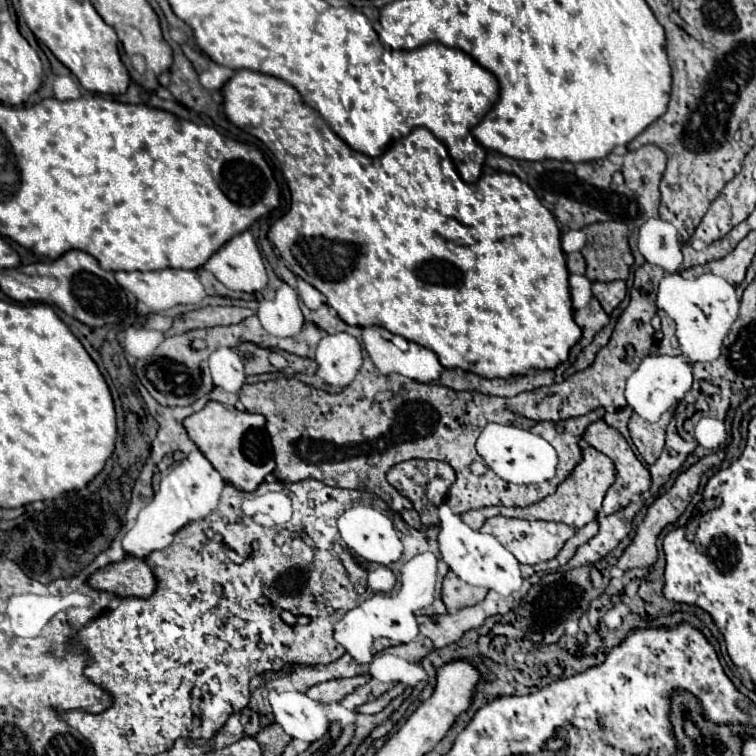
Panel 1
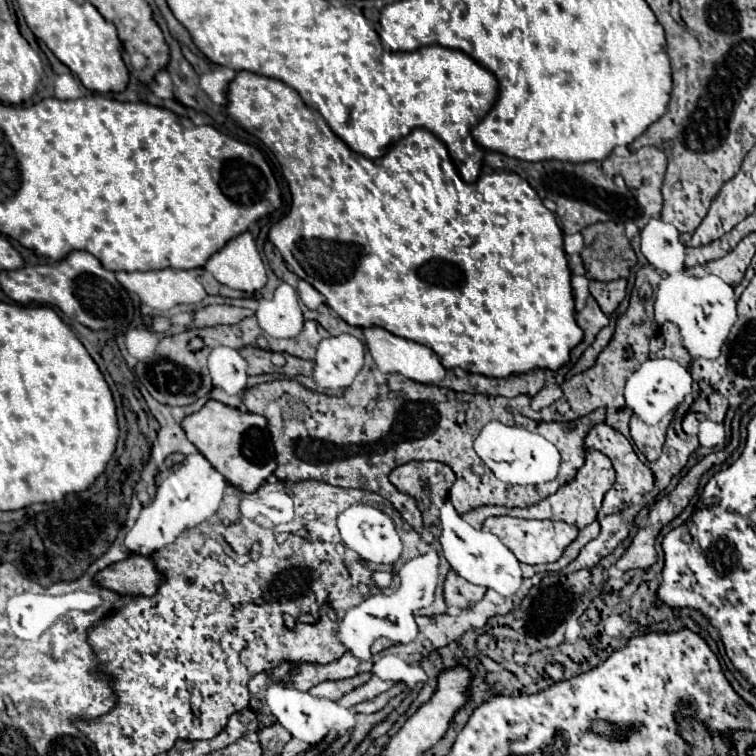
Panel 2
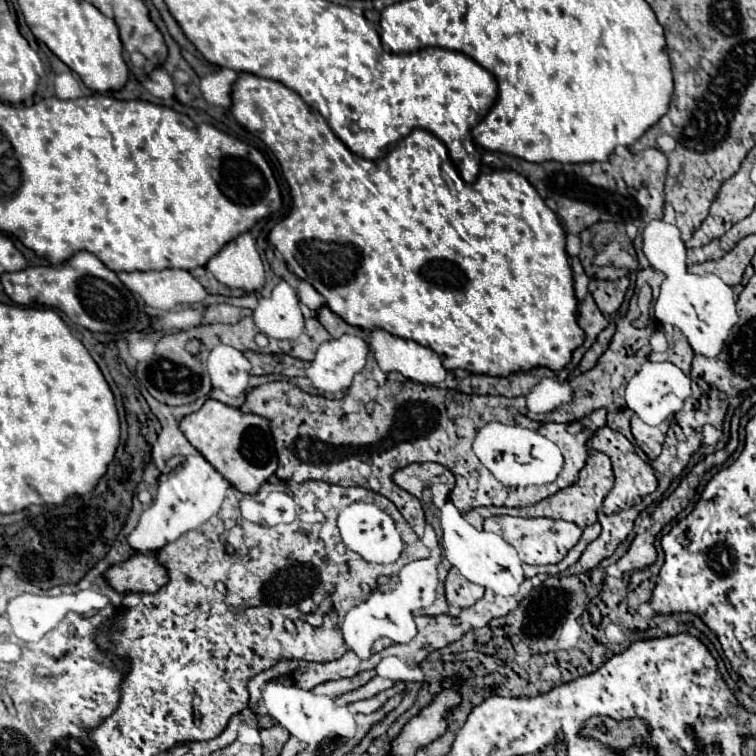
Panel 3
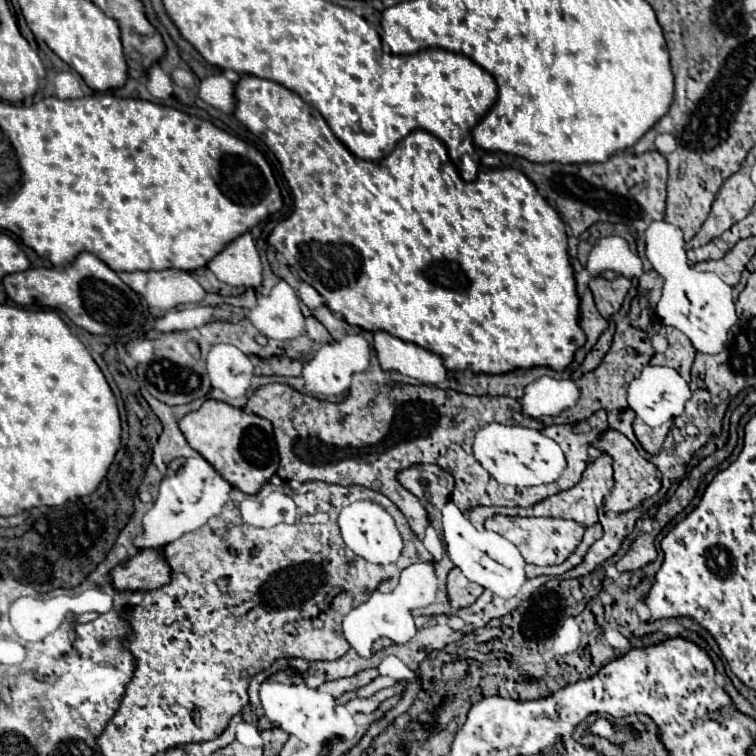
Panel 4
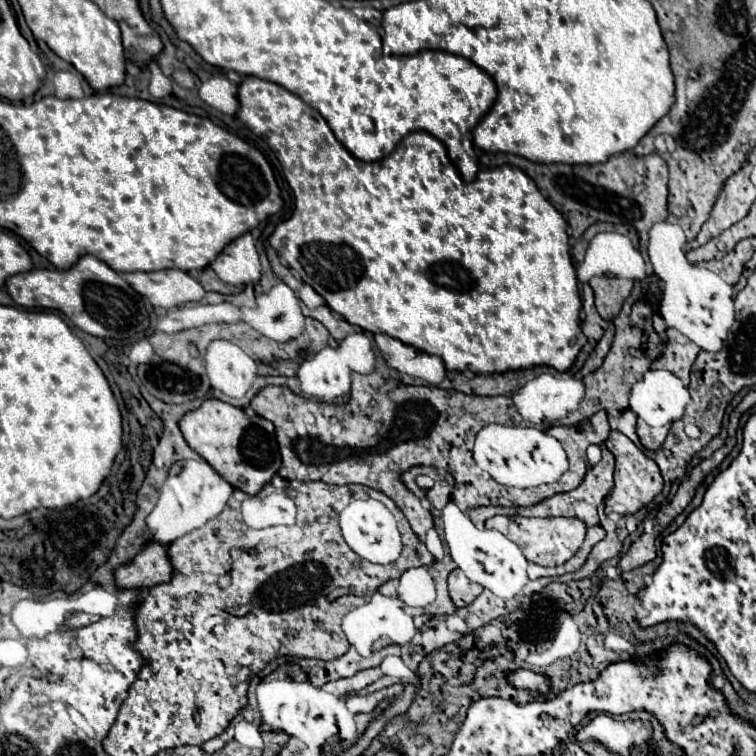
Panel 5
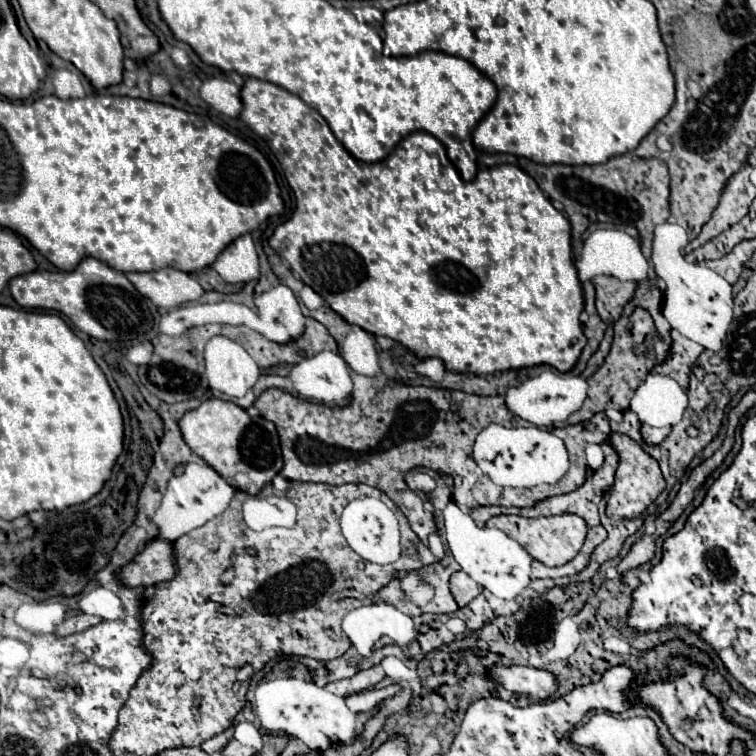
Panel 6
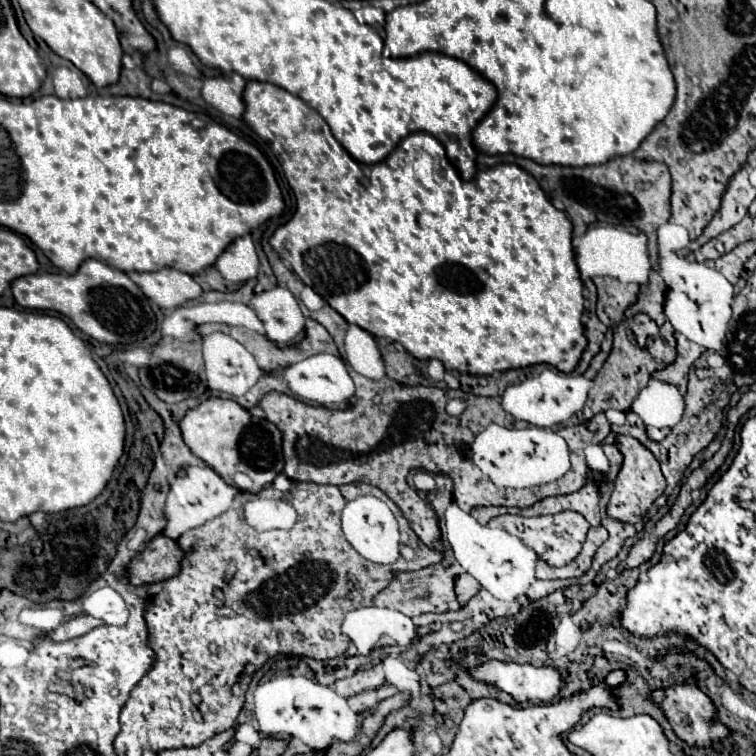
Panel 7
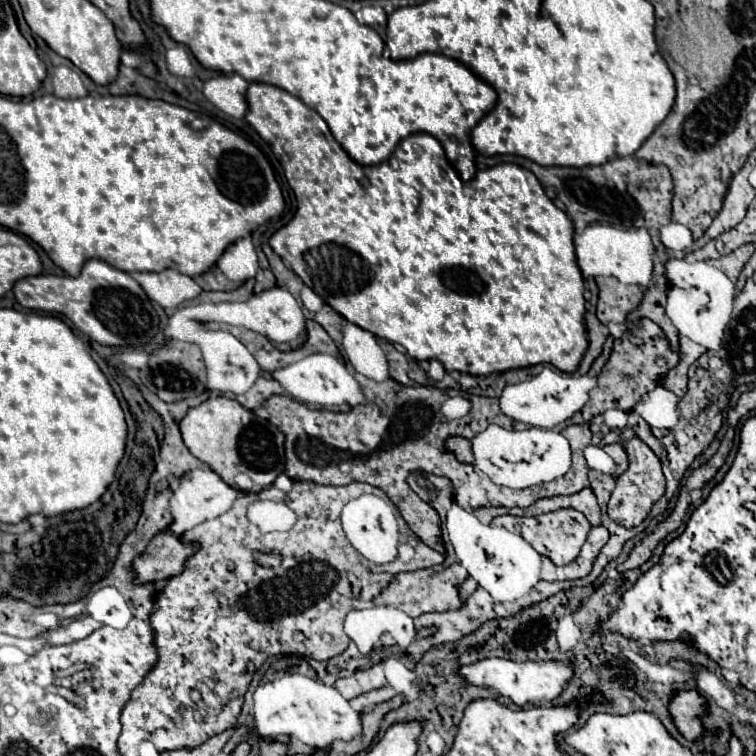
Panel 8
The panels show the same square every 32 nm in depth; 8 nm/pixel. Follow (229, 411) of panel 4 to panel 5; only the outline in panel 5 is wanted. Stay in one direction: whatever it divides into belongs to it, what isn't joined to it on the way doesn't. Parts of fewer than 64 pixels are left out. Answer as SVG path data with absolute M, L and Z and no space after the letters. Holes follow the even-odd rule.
M216 398L204 400L200 408L182 416L180 430L196 454L200 454L228 484L240 490L244 488L246 494L258 494L282 466L274 424L262 416L248 416L242 408L228 402ZM240 476L244 476L246 482L240 482Z

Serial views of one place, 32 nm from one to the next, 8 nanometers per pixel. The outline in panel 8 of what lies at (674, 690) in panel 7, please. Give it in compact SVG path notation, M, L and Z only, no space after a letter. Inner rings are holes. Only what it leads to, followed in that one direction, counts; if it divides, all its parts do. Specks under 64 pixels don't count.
M696 690L676 692L670 700L670 714L674 718L676 728L686 740L696 740L702 734L700 714L706 710L704 698Z

